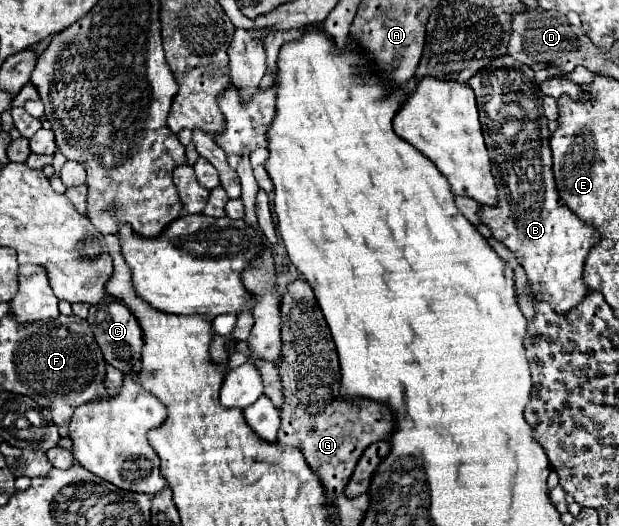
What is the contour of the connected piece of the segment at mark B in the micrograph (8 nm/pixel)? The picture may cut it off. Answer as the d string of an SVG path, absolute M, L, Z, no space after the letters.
M508 54L478 70L468 84L478 100L484 140L498 188L498 204L480 206L478 218L492 230L498 242L516 254L518 264L528 274L536 302L546 302L556 314L566 314L588 294L586 286L582 286L582 270L588 252L600 238L592 226L586 226L574 212L566 210L554 190L548 146L550 130L542 114L544 94L538 90L534 72L514 62Z

